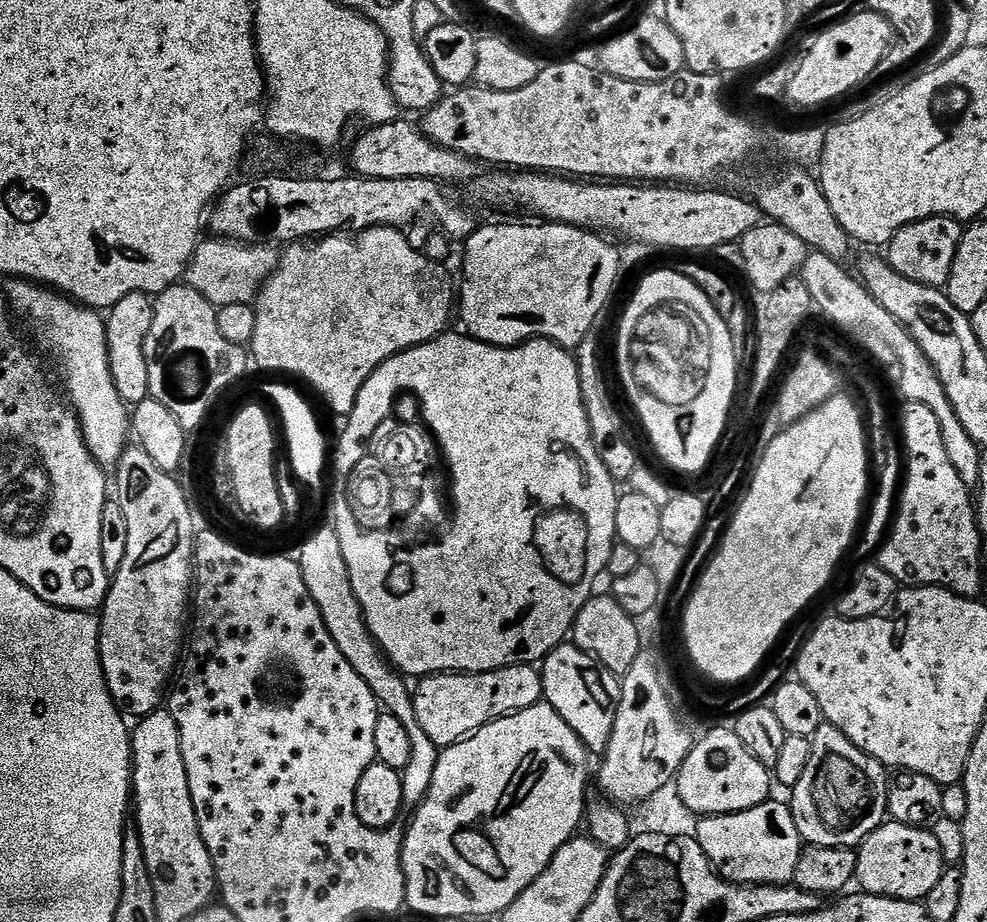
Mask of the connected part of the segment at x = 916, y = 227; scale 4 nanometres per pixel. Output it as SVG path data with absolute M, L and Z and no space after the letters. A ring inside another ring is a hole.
M931 216L908 224L898 230L886 246L887 262L898 274L902 274L902 278L943 289L947 285L950 266L954 262L954 254L958 254L958 242L964 230L965 225L952 216Z

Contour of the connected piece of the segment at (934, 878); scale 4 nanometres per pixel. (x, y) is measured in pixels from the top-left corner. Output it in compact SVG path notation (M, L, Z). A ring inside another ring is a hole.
M885 822L858 845L856 879L870 896L889 896L895 900L922 902L938 886L938 878L946 871L938 838L927 827L915 824Z

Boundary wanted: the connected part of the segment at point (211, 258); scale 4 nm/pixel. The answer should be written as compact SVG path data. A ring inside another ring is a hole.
M201 239L188 264L186 283L216 308L252 304L279 264L281 253L264 242L241 244L239 240L211 239Z

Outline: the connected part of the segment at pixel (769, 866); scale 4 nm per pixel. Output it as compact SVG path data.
M765 802L745 812L731 812L725 816L706 816L696 825L696 841L702 846L712 867L736 884L792 884L798 870L798 858L802 851L802 841L798 826L792 817L792 809L787 803Z

